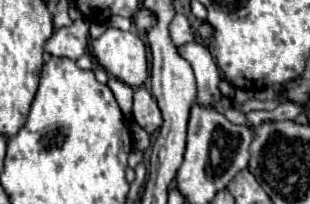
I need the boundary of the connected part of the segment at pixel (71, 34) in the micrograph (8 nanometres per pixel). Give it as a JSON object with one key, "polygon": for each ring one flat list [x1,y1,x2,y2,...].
{"polygon":[[75,20,69,28,57,28,53,36,47,40,45,50,51,56,65,56,71,60,77,60,85,54,89,34,89,22,87,20]]}

